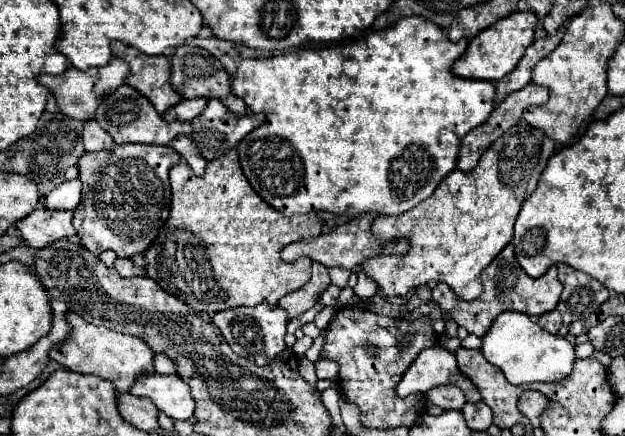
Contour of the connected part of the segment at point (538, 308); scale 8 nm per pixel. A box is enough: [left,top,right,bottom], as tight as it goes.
[432,243,562,335]

